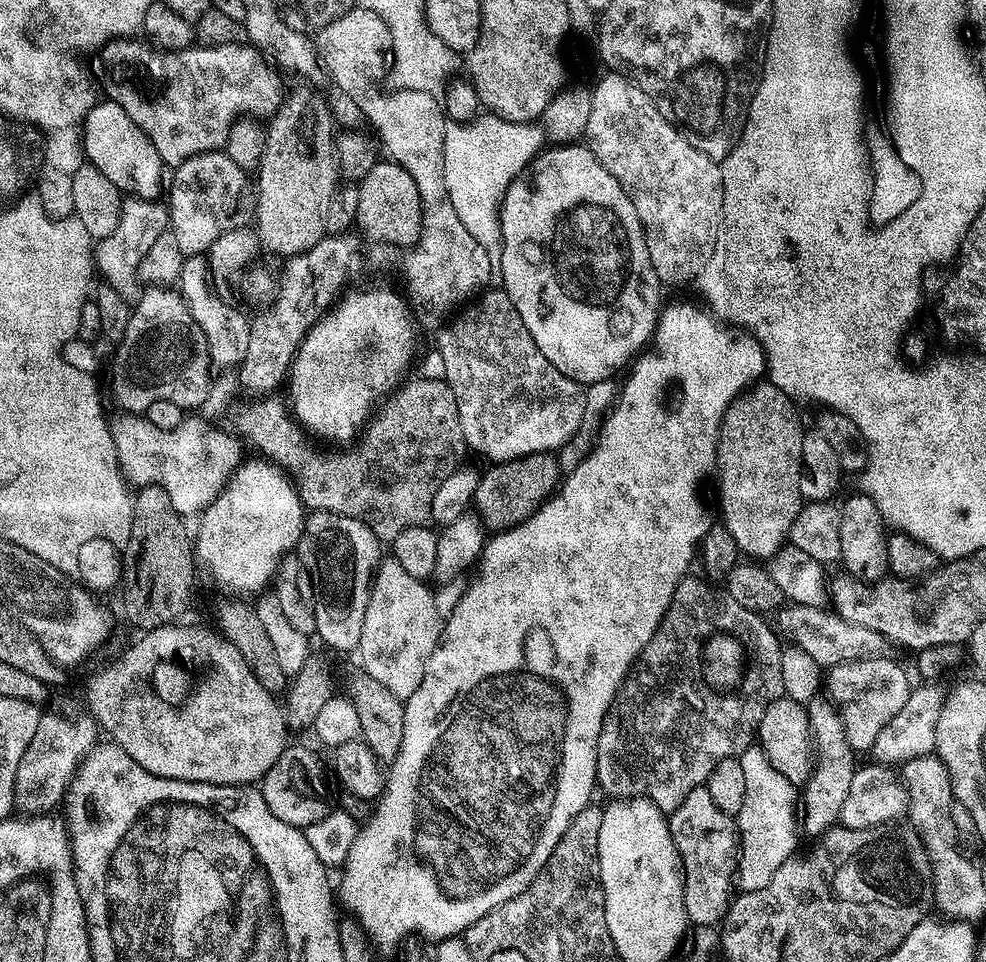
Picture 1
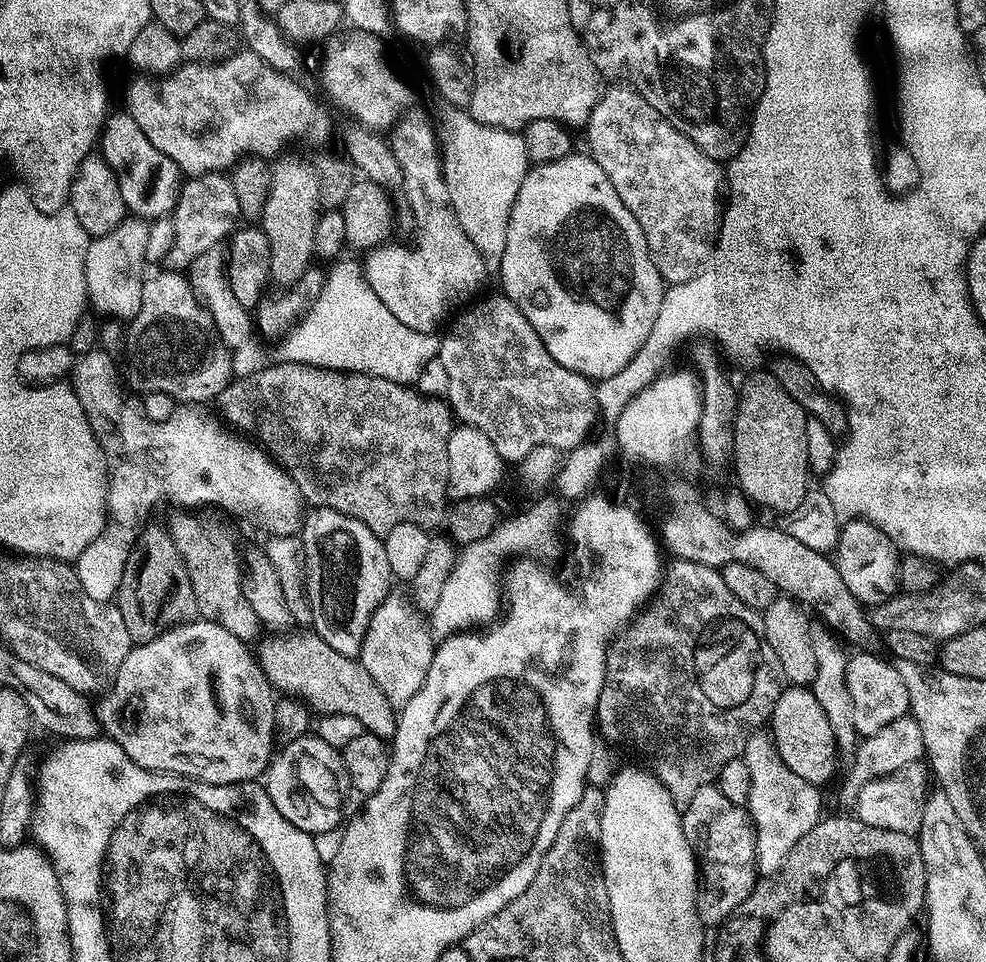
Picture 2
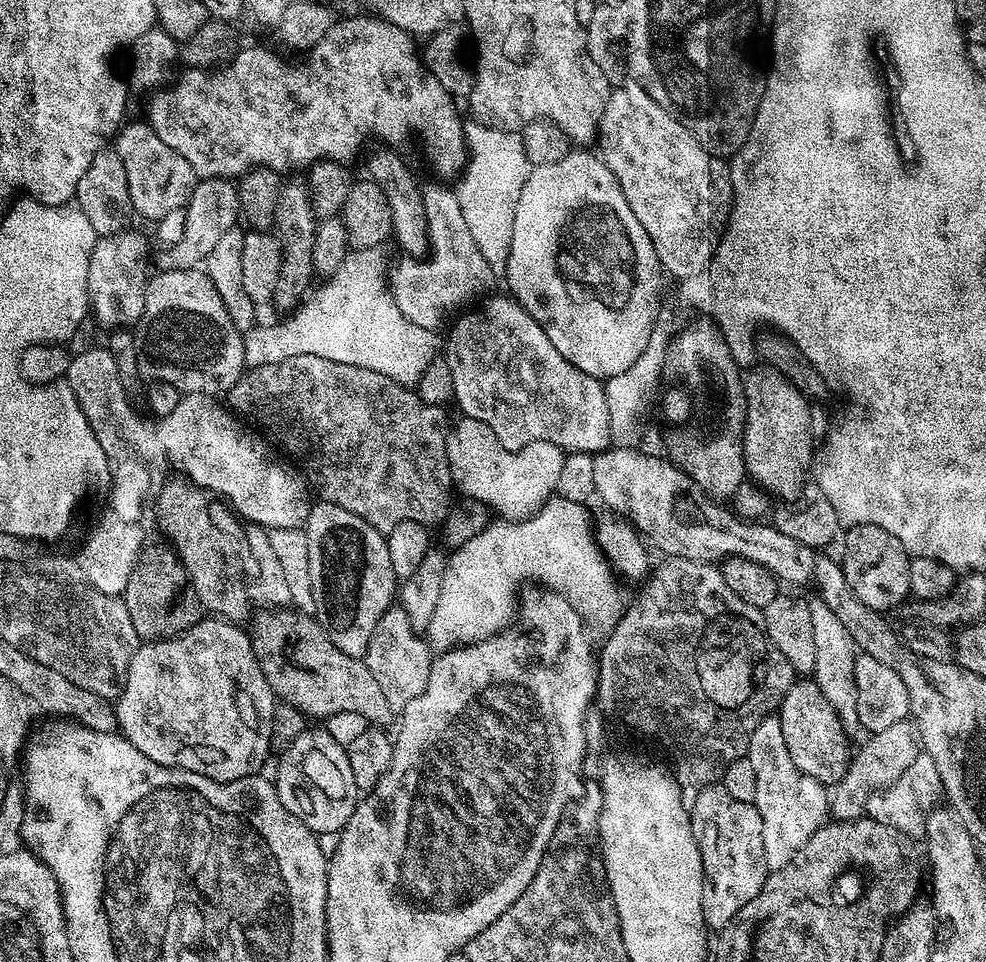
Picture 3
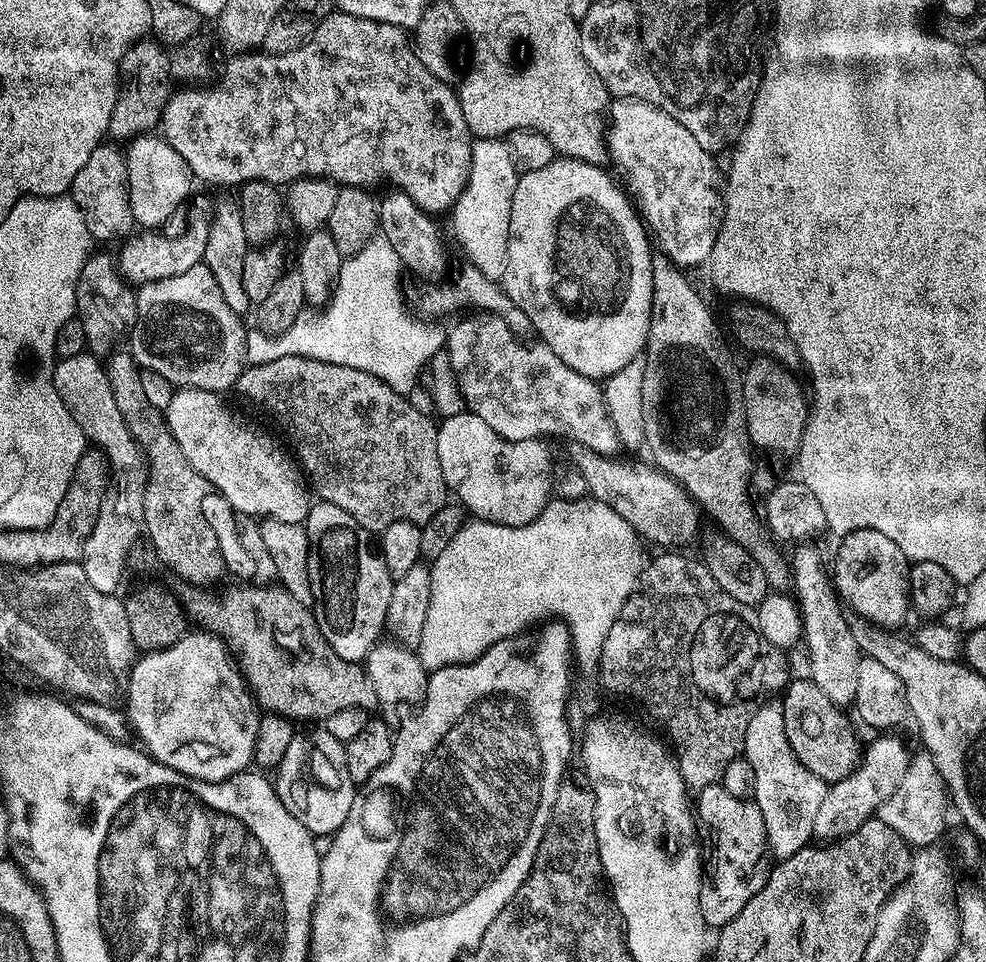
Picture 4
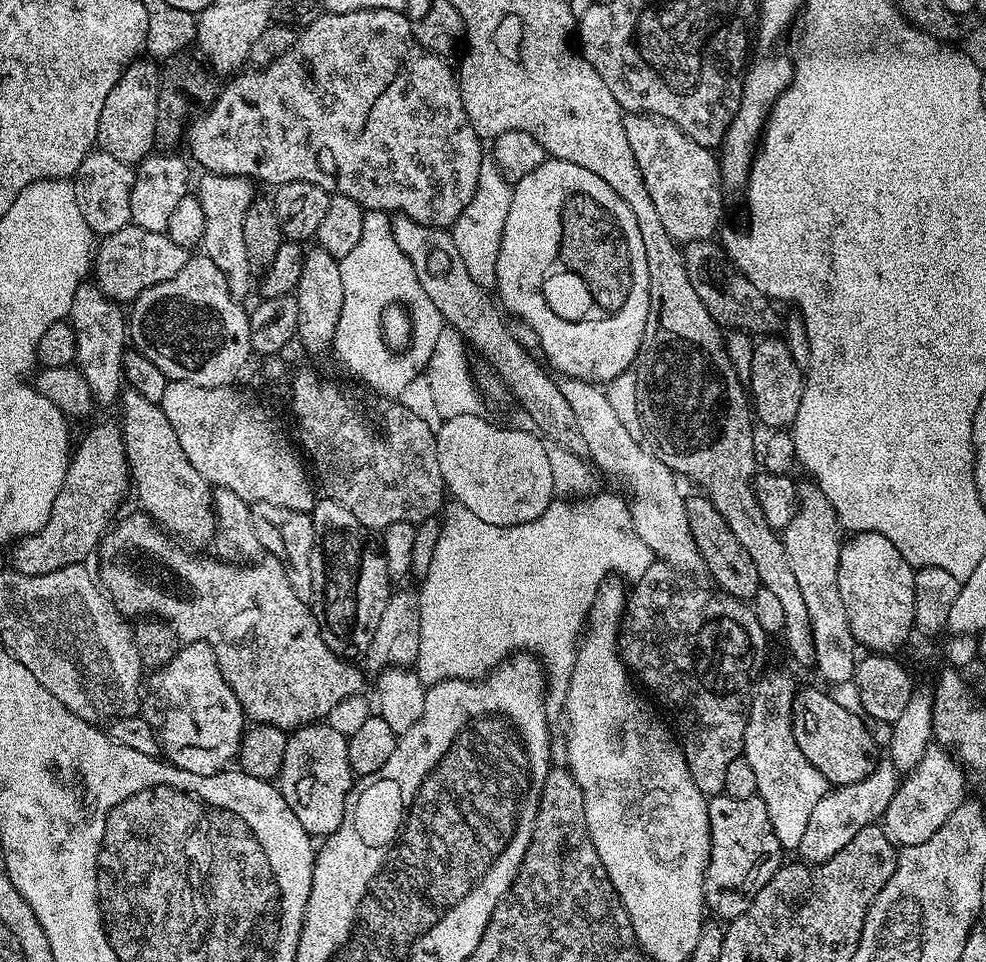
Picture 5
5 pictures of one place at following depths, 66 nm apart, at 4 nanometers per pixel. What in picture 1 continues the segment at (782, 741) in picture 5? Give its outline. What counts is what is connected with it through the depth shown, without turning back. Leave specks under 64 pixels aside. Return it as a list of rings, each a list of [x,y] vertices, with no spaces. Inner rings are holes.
[[[758,746],[748,748],[738,759],[742,762],[742,771],[744,777],[746,777],[746,798],[742,801],[742,810],[736,813],[734,817],[738,829],[738,884],[743,891],[753,892],[754,890],[762,890],[762,886],[766,886],[766,882],[770,882],[770,878],[774,878],[774,870],[778,870],[778,866],[782,866],[782,862],[786,862],[797,851],[796,828],[798,832],[798,788],[797,785],[792,784],[786,778],[782,778],[782,774],[778,774],[778,770],[774,770],[770,758],[766,758],[766,754]]]

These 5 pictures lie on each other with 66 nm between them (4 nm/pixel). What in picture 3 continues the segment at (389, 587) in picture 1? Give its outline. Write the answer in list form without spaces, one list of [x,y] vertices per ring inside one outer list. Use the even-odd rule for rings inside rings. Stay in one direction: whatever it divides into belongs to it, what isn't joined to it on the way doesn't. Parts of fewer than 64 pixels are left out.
[[[390,607],[382,614],[362,657],[370,674],[374,674],[383,697],[396,714],[403,713],[406,705],[414,702],[414,698],[418,698],[422,690],[426,690],[426,682],[430,678],[433,657],[427,643],[416,636],[419,636],[417,629],[410,626],[404,612],[397,607]]]

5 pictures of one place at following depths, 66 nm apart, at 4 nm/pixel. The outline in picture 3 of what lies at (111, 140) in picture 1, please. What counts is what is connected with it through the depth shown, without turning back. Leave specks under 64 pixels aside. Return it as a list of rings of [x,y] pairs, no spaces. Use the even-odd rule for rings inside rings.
[[[147,123],[121,127],[114,140],[114,150],[126,166],[126,186],[130,186],[132,211],[137,217],[145,216],[158,222],[170,214],[170,210],[187,205],[198,183],[196,172],[190,162],[186,162],[182,154],[170,150],[170,146],[166,146],[166,142],[162,142]]]

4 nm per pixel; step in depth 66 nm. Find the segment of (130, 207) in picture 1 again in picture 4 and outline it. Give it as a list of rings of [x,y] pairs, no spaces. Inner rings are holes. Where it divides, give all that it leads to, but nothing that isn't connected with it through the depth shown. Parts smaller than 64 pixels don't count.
[[[106,253],[89,255],[82,266],[82,274],[76,287],[76,316],[85,331],[87,351],[92,355],[104,358],[117,351],[116,339],[127,333],[136,323],[136,294],[118,273],[114,260]]]

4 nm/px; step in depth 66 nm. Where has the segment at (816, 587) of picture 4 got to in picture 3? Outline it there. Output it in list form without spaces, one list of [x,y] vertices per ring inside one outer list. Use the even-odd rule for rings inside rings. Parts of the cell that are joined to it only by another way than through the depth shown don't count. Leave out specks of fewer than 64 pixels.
[[[820,598],[809,602],[806,615],[814,632],[814,654],[816,655],[814,679],[816,685],[822,690],[826,702],[830,702],[830,706],[834,706],[844,731],[849,734],[863,733],[864,727],[858,718],[858,690],[854,686],[854,662],[858,655],[854,638],[850,638],[846,626],[842,626],[837,615],[834,614],[834,610]]]

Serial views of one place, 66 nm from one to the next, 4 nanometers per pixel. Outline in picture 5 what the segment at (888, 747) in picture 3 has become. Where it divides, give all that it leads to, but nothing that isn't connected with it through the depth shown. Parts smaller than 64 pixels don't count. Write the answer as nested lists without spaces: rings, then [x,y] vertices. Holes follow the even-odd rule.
[[[880,762],[869,776],[862,778],[862,782],[841,784],[829,790],[822,802],[814,806],[810,822],[806,822],[806,834],[802,834],[798,849],[799,859],[809,864],[821,864],[834,858],[834,854],[838,854],[838,850],[858,834],[858,830],[876,824],[883,817],[901,781],[892,763]]]

